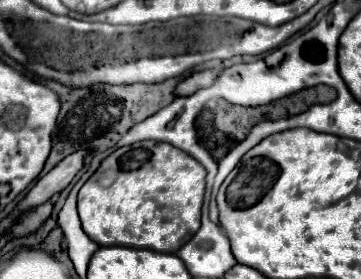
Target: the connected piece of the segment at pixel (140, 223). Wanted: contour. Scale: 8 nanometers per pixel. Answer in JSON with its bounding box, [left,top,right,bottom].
[78,141,206,253]

